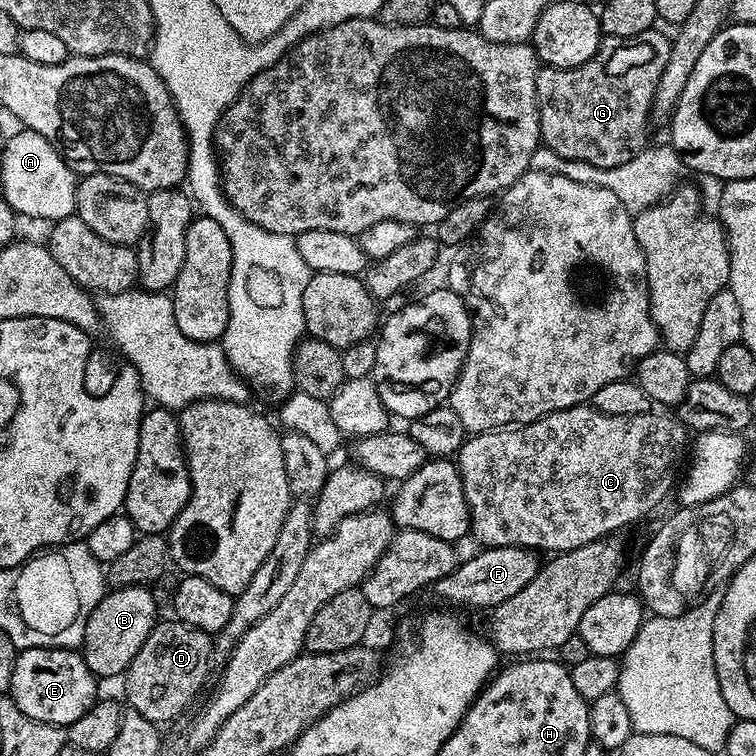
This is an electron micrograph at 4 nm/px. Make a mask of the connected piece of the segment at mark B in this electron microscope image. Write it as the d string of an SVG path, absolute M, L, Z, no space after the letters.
M143 584L112 588L105 591L104 597L94 606L86 622L82 655L86 666L93 676L116 676L127 672L134 654L142 650L142 642L151 634L158 623L156 600L152 597L153 589Z

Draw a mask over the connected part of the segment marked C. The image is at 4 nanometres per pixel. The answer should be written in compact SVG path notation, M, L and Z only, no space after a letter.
M587 403L575 404L572 408L563 408L557 412L546 414L537 420L531 420L528 424L498 428L494 432L477 432L469 435L460 445L459 452L455 453L454 460L460 469L462 478L462 490L466 494L466 506L468 507L468 519L470 521L471 535L476 541L486 548L530 548L541 553L559 554L578 550L578 546L586 546L595 540L602 540L616 534L619 528L632 524L635 520L643 518L647 512L652 512L664 500L664 495L673 488L678 480L676 467L680 464L680 455L685 455L690 444L690 436L683 424L675 415L663 416L660 412L649 410L633 416L611 416L602 414L597 408Z

